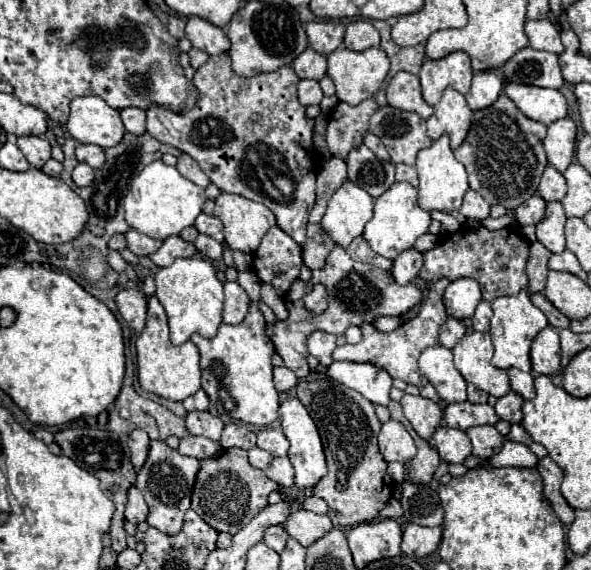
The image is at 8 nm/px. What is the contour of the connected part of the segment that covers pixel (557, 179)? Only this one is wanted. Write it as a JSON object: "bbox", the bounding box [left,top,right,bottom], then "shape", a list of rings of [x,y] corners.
{"bbox":[539,165,567,201],"shape":[[[549,165],[541,177],[539,195],[545,201],[561,201],[565,197],[565,193],[567,193],[567,183],[565,183],[563,173],[559,173],[553,165]]]}

